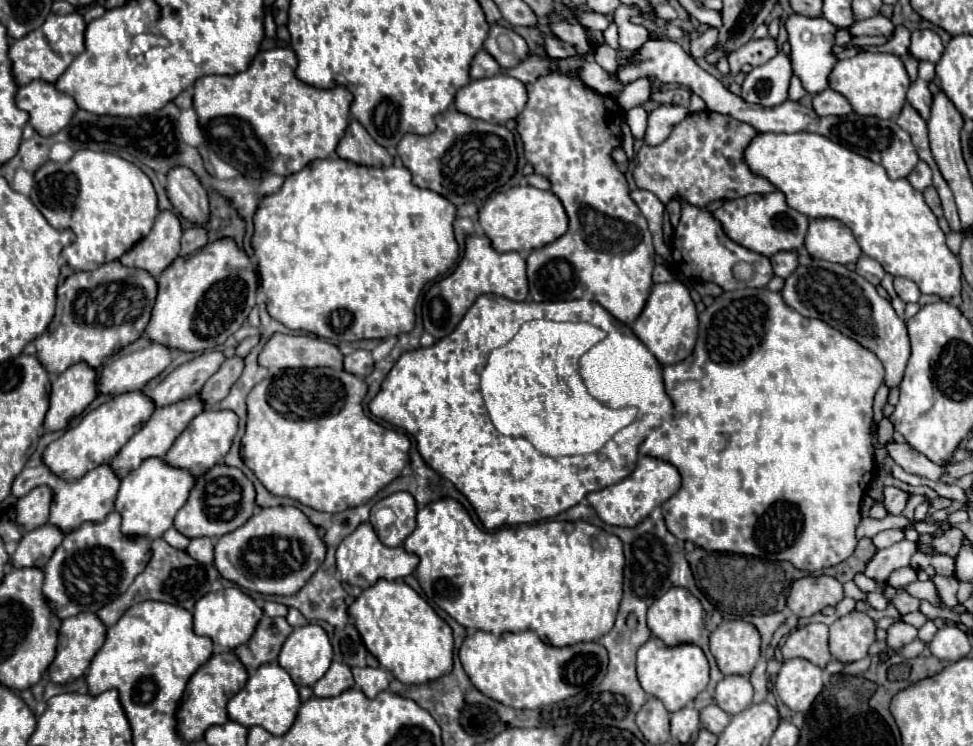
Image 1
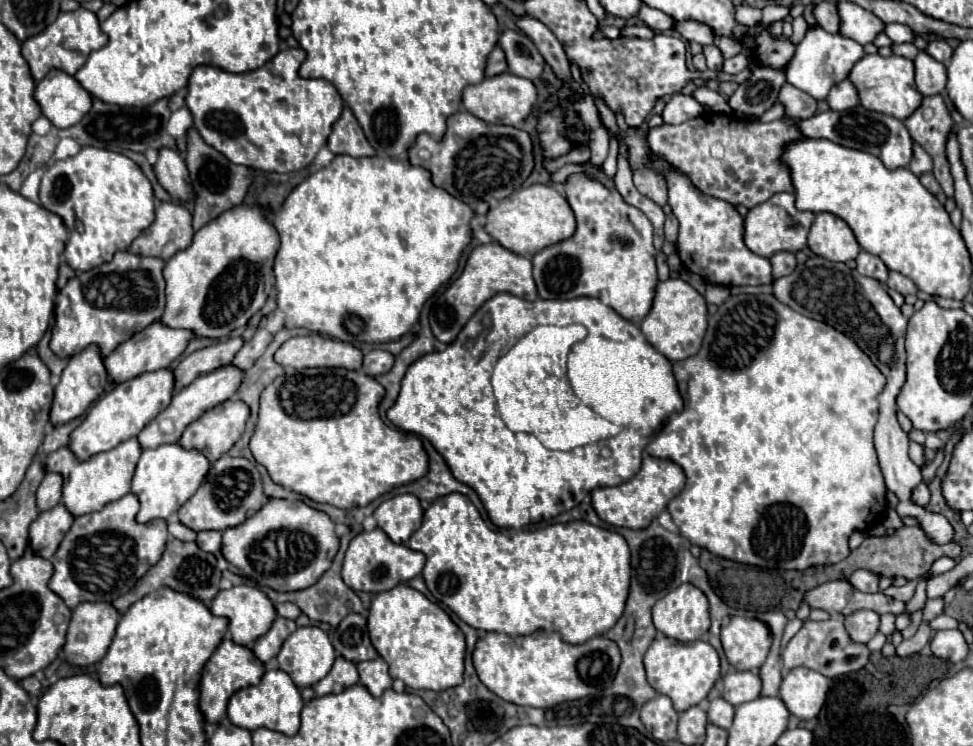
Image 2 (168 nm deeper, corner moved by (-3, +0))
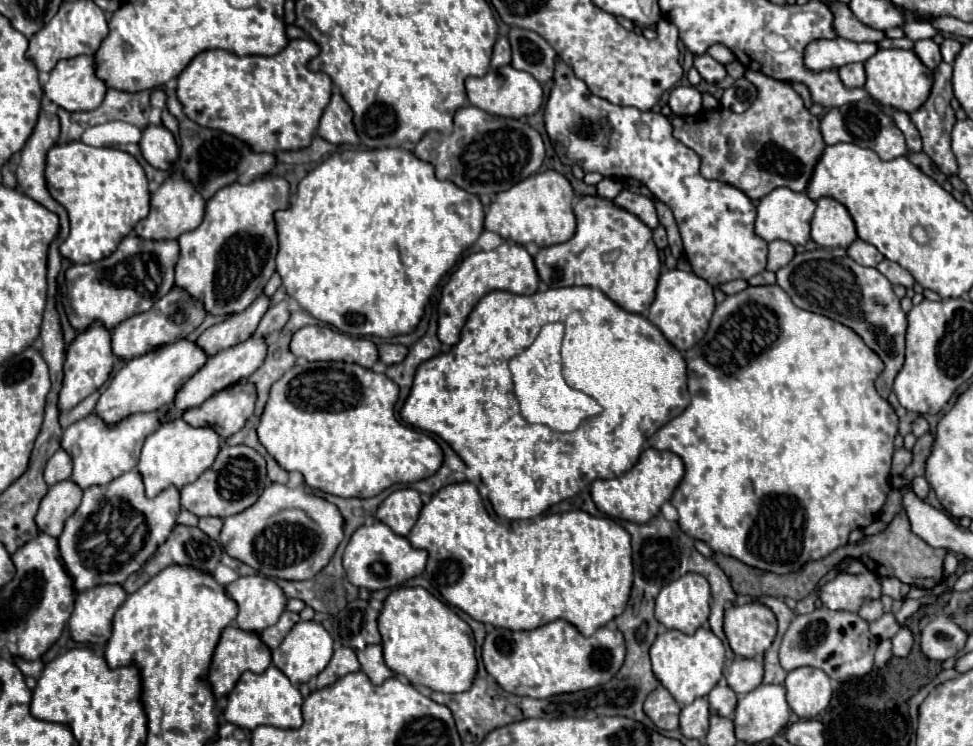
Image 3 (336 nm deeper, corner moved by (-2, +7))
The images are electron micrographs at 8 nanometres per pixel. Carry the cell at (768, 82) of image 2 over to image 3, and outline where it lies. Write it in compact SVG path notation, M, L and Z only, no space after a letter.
M742 77L722 93L720 105L734 113L742 113L754 103L754 99L756 99L756 87L746 77Z

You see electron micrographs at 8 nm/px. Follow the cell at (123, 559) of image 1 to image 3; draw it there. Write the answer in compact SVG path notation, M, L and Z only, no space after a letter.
M128 471L118 479L84 491L80 507L66 521L58 537L60 555L74 579L76 591L104 583L122 585L128 575L138 571L148 557L168 539L180 513L180 491L168 487L154 499L146 499L140 471Z

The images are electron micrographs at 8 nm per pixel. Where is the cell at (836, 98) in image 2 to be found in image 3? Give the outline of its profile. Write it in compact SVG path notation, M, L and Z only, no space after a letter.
M848 63L846 67L840 69L840 79L846 87L854 89L854 87L864 87L866 83L866 71L862 63Z

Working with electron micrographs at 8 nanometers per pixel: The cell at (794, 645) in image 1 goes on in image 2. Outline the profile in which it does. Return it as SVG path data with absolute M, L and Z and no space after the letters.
M829 618L825 622L805 620L801 630L789 640L781 656L783 656L783 664L787 670L797 668L797 666L807 666L811 670L821 672L827 678L835 678L835 676L841 676L853 670L861 670L869 660L869 650L865 644L851 642L851 638L847 636L843 628L841 618Z

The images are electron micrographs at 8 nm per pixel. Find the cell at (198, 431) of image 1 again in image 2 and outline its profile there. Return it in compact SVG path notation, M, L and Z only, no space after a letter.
M229 398L225 402L221 402L219 406L215 406L213 410L205 412L201 418L197 418L195 422L191 422L183 436L179 438L179 446L183 446L185 450L199 450L209 462L215 462L219 456L227 454L231 450L231 446L239 440L239 436L243 434L245 430L245 424L247 424L247 418L249 418L249 408L247 404L243 404L241 400L237 398Z

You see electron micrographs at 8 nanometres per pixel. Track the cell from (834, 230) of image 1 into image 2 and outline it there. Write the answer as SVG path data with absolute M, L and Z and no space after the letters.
M821 212L809 232L809 250L831 262L847 262L857 258L861 246L847 222L835 214Z

